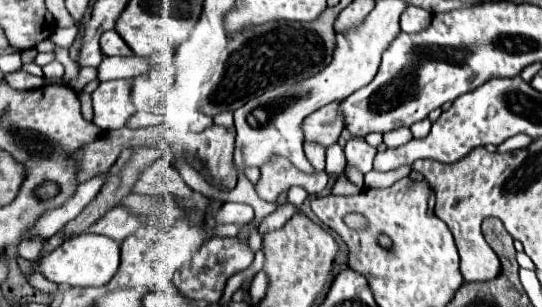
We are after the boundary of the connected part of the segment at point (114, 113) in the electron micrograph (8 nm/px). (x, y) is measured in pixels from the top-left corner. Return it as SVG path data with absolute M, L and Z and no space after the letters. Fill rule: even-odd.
M129 80L101 82L91 94L93 98L93 124L101 130L117 130L127 124L135 114L135 106L129 96Z

